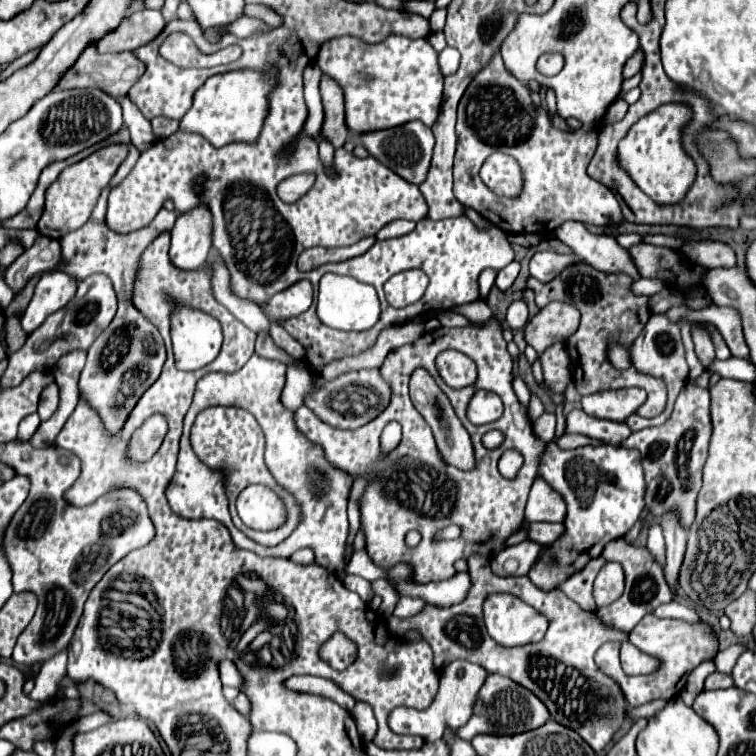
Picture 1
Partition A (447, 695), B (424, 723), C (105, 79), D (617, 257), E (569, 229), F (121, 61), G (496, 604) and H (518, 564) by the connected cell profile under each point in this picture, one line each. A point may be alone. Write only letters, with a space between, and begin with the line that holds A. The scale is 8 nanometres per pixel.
A B
C F
D E
G
H

